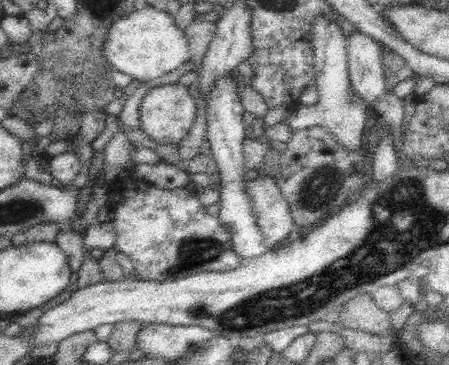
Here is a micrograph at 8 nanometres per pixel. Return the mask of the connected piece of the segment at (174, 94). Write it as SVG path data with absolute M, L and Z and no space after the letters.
M179 83L150 88L139 107L140 128L157 143L177 144L190 131L196 119L200 103L195 98L188 92L188 86Z

